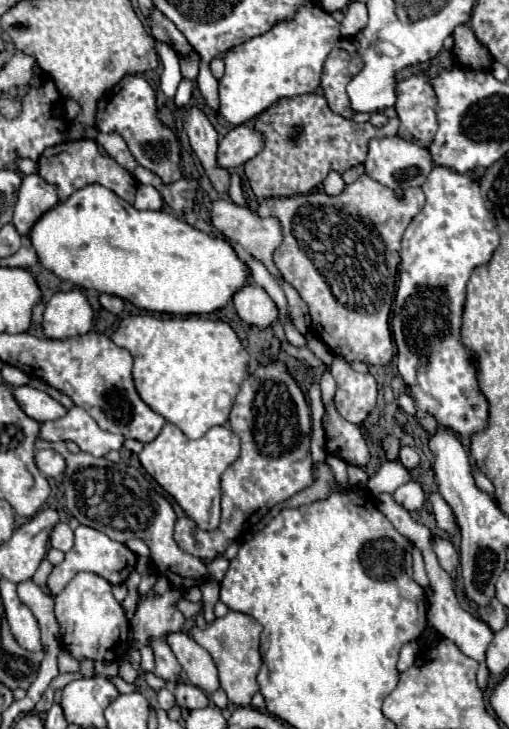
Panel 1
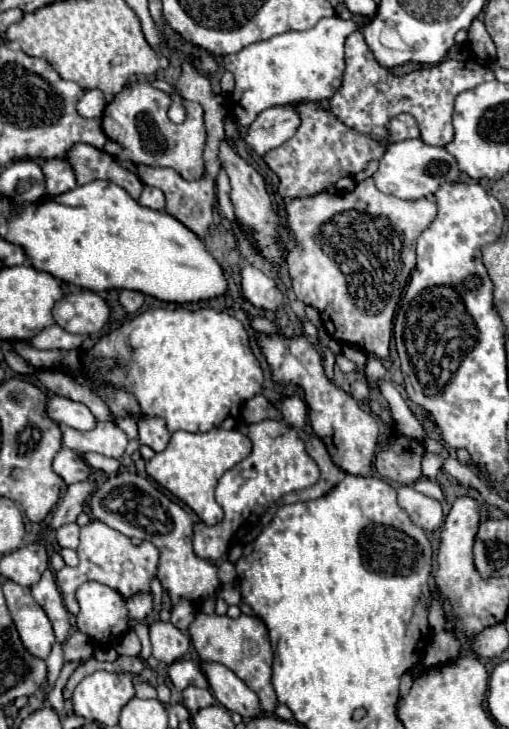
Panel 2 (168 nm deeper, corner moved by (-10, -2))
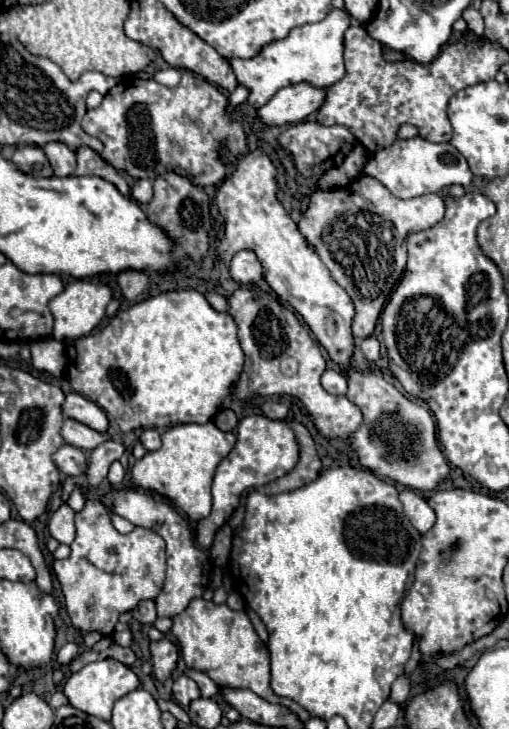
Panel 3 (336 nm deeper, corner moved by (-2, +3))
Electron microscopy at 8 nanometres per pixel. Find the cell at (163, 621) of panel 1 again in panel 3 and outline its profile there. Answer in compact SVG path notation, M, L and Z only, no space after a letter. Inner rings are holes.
M158 640L150 644L150 654L152 654L152 664L154 664L154 676L156 680L164 682L176 668L178 660L178 650L170 640Z

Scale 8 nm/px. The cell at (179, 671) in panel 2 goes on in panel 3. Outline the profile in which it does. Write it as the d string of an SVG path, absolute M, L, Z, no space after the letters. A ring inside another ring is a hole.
M186 670L184 674L190 676L190 678L194 678L194 682L198 684L198 688L200 688L200 692L202 692L202 698L214 698L214 696L220 692L218 686L216 686L206 674L196 672L196 670Z

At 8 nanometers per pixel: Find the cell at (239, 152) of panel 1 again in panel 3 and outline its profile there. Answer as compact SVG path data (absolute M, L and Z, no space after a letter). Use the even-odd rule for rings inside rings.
M308 82L292 84L278 94L258 110L258 116L268 126L282 126L282 124L294 124L304 120L308 114L316 112L326 98L324 88L316 88Z

